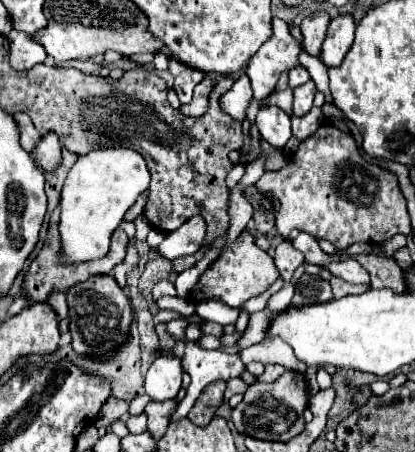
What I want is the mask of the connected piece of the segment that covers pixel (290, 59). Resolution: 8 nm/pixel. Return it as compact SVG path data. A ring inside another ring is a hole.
M273 19L273 33L265 45L251 57L247 75L251 79L253 97L257 101L265 99L277 85L279 75L287 67L297 67L299 63L299 41L293 39L289 25L281 19Z

